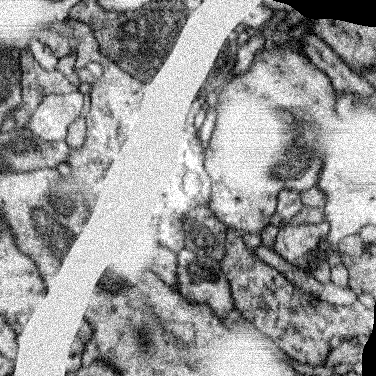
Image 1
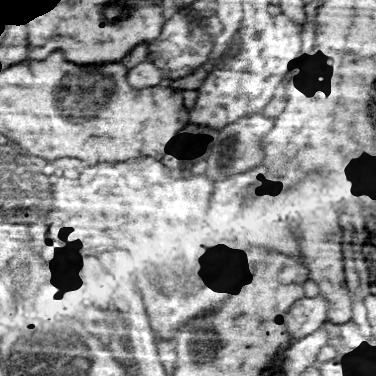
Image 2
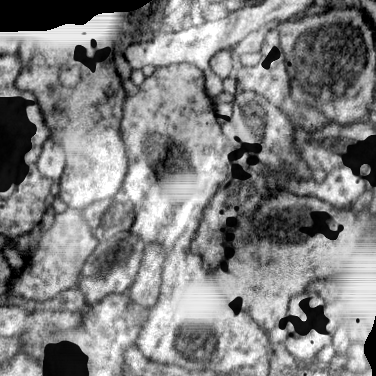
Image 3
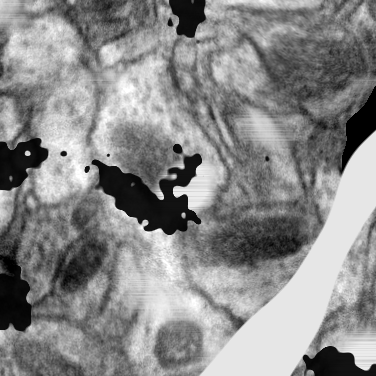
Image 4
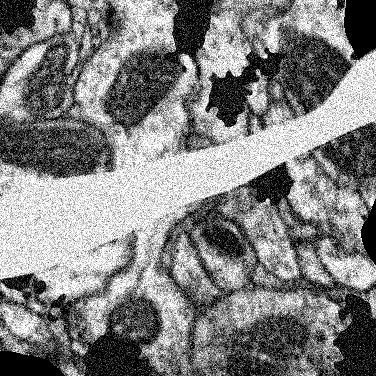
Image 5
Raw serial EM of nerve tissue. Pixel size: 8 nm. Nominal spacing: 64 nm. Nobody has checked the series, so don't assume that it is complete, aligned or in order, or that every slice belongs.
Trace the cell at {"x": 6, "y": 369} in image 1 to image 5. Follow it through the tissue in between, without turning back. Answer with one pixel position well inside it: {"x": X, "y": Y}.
{"x": 133, "y": 84}

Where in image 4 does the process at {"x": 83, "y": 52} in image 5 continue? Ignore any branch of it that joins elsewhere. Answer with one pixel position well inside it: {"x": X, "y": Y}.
{"x": 185, "y": 82}

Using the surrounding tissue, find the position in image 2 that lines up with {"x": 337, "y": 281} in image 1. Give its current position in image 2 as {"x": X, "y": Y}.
{"x": 218, "y": 8}

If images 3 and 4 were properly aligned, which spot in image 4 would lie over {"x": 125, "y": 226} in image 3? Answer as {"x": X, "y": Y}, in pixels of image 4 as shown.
{"x": 99, "y": 220}

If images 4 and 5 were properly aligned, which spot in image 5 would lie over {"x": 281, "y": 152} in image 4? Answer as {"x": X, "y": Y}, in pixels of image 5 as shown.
{"x": 16, "y": 79}

